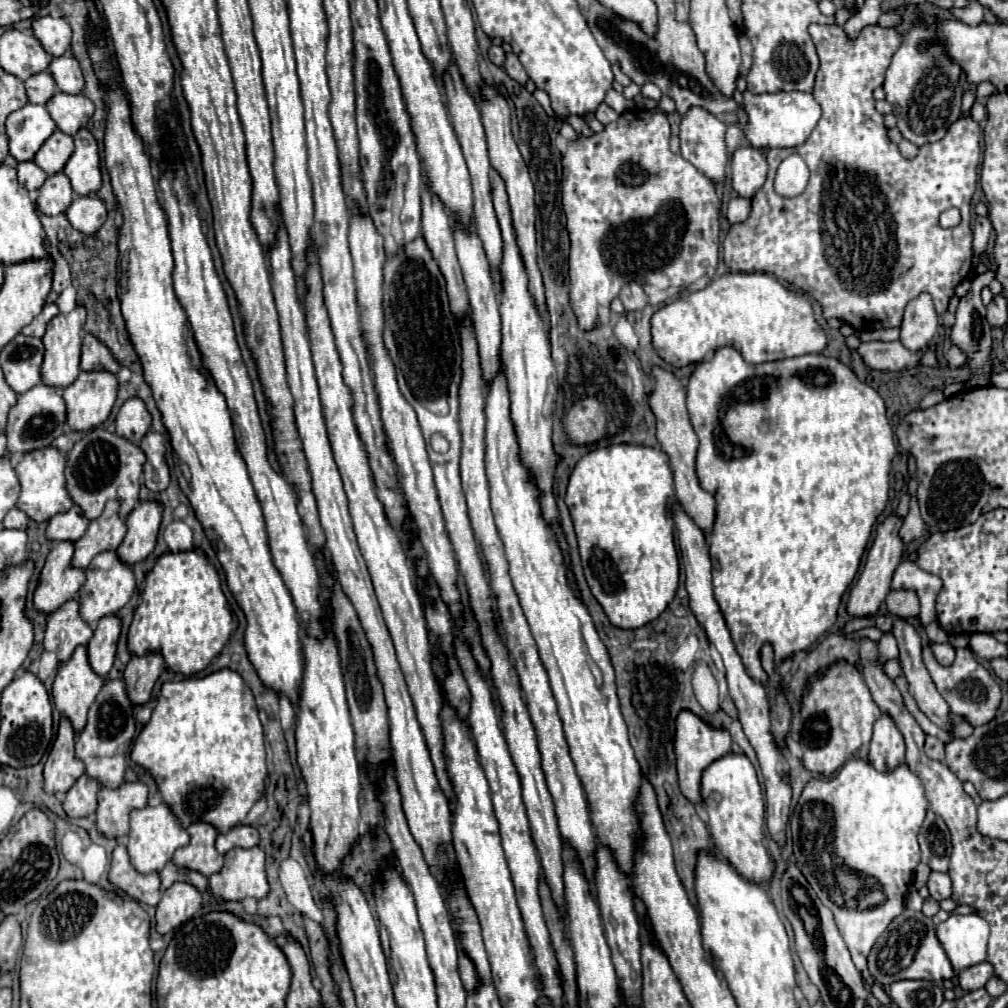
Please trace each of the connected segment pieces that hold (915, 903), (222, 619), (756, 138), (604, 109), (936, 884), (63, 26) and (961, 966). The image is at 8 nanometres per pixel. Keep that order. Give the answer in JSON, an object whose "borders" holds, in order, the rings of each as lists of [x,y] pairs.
{"borders":[[[[912,886],[910,890],[908,890],[908,898],[906,898],[906,908],[912,908],[912,910],[916,910],[916,912],[920,912],[922,910],[922,904],[924,904],[924,898],[918,894],[918,890]]],[[[168,552],[158,558],[146,576],[142,600],[128,628],[128,650],[134,656],[160,652],[170,670],[184,676],[202,672],[230,640],[236,622],[222,592],[218,572],[204,556],[190,552]]],[[[744,92],[744,112],[746,112],[746,126],[744,136],[754,148],[790,148],[800,146],[808,140],[810,132],[818,124],[822,110],[820,104],[814,100],[812,94],[806,92],[766,92],[766,94],[752,94]]],[[[600,104],[600,108],[596,110],[596,118],[598,118],[602,124],[610,124],[612,120],[618,118],[618,114],[616,114],[616,110],[610,108],[608,104]]],[[[932,872],[930,878],[928,878],[928,890],[930,890],[930,896],[940,902],[944,898],[950,898],[952,896],[952,882],[950,882],[950,876],[944,874],[944,872]]],[[[54,16],[36,18],[32,22],[32,32],[50,56],[62,56],[70,50],[72,28],[64,18],[54,18]]],[[[978,914],[950,916],[946,922],[936,926],[936,936],[954,972],[962,972],[986,960],[990,928]]]]}

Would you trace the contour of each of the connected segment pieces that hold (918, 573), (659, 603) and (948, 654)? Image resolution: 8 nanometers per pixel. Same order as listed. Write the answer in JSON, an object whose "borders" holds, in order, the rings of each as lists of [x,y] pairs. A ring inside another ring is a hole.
{"borders":[[[[904,560],[892,578],[892,590],[914,590],[918,592],[920,598],[920,626],[928,626],[930,622],[936,620],[936,594],[942,588],[942,580],[938,576],[932,576],[928,572],[924,572],[922,568],[918,568],[914,562]]],[[[616,444],[592,450],[580,458],[570,474],[566,504],[578,536],[584,576],[592,594],[618,628],[640,628],[660,616],[674,600],[680,564],[674,544],[674,520],[668,508],[672,498],[674,482],[670,460],[664,450],[650,446]]],[[[932,644],[932,654],[942,666],[950,666],[954,662],[954,648],[950,644]]]]}

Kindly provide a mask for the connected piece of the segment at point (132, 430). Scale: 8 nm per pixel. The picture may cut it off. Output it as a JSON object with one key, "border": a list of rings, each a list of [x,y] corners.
{"border":[[[130,398],[122,404],[116,416],[116,434],[132,444],[140,444],[144,434],[150,430],[150,424],[152,424],[152,416],[146,410],[144,402]]]}

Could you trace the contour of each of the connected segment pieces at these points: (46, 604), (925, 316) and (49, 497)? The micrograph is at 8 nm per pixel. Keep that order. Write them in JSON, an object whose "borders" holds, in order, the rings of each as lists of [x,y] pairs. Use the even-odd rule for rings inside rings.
{"borders":[[[[56,542],[46,556],[46,564],[34,590],[34,608],[38,612],[56,612],[64,602],[72,600],[84,584],[84,570],[70,566],[72,554],[74,546],[70,542]]],[[[928,294],[908,302],[904,322],[900,326],[900,342],[910,352],[918,352],[930,344],[938,330],[938,316]]],[[[40,448],[40,452],[28,452],[22,456],[18,466],[14,468],[20,482],[20,496],[16,506],[34,522],[46,522],[54,514],[68,512],[72,508],[72,500],[68,500],[68,492],[64,488],[64,464],[66,454],[56,448]]]]}

